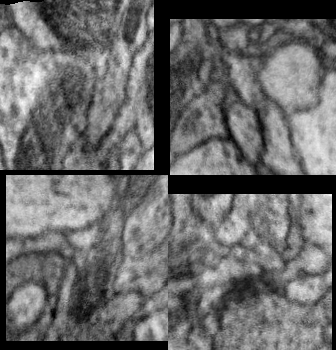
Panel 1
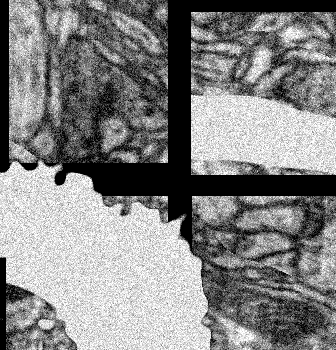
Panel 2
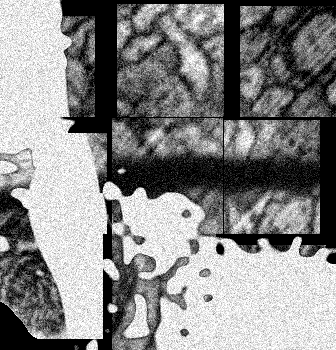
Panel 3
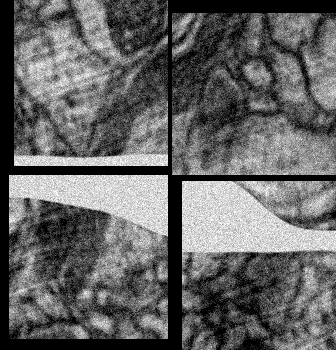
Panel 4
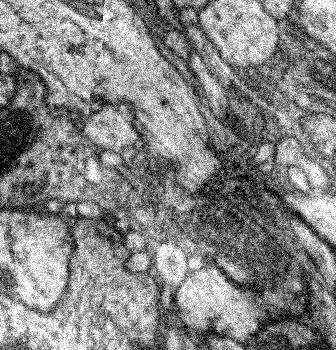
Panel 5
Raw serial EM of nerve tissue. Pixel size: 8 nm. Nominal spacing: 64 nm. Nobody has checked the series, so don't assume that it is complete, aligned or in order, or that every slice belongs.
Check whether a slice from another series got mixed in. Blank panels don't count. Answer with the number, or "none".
5

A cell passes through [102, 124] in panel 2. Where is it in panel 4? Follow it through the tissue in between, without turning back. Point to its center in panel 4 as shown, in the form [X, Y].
[204, 346]

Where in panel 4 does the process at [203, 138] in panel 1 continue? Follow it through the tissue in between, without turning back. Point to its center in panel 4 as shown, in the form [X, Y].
[258, 101]

